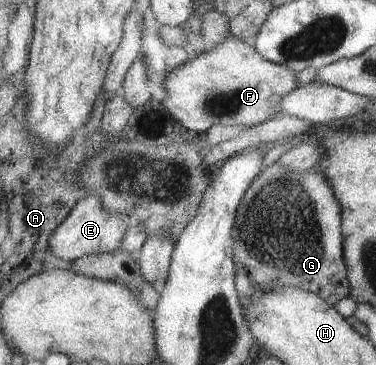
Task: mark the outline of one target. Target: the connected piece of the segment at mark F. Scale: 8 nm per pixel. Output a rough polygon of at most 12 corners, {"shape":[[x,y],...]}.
{"shape":[[231,36],[173,69],[165,106],[195,132],[260,125],[303,85]]}

